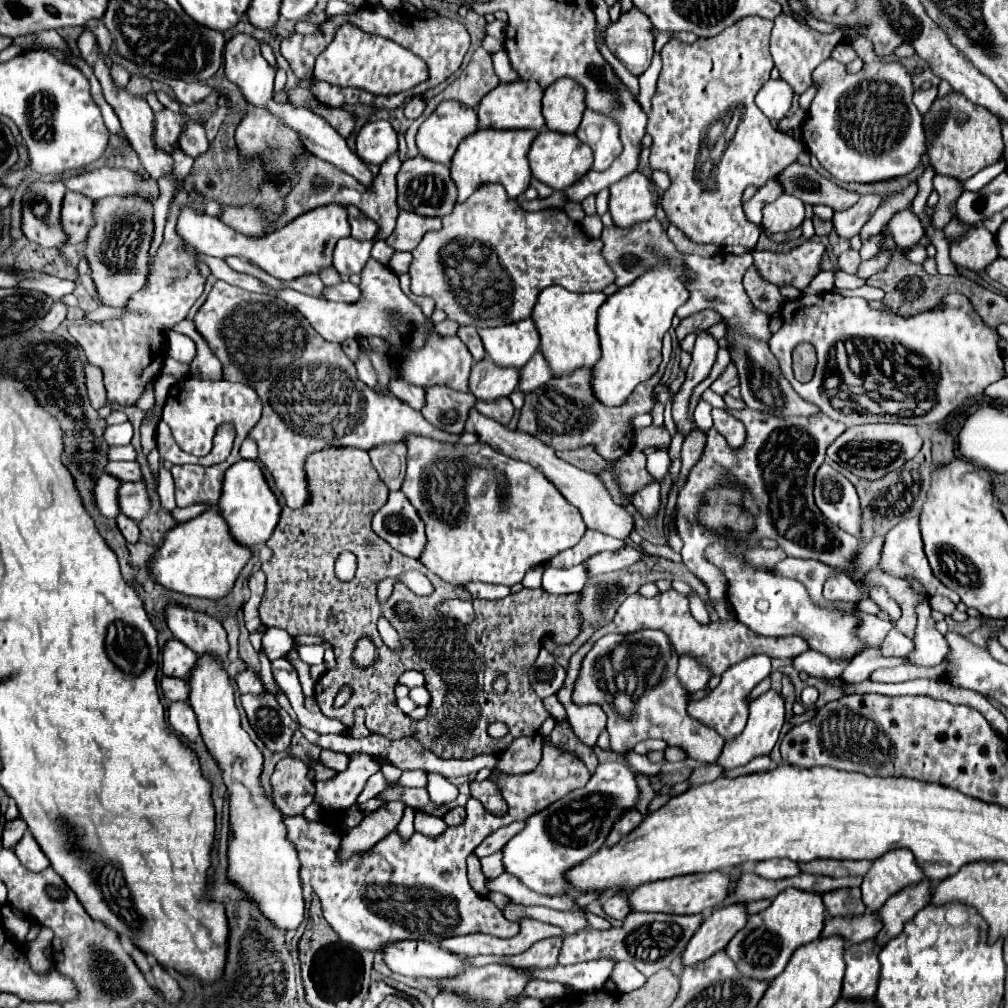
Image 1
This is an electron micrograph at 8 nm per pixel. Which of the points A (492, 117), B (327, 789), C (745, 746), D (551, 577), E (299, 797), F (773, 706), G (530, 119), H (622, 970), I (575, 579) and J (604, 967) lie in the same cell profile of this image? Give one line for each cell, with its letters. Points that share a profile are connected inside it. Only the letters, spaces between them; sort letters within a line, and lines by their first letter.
A G
B
C F
D I
E
H
J

